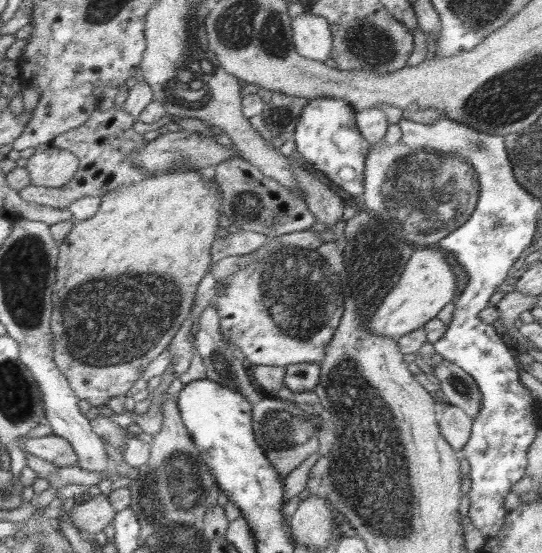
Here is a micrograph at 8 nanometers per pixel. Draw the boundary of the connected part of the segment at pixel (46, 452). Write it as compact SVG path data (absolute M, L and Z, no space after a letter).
M55 434L33 438L23 436L19 438L19 447L24 453L50 461L57 467L78 465L78 457L73 446L66 439Z

